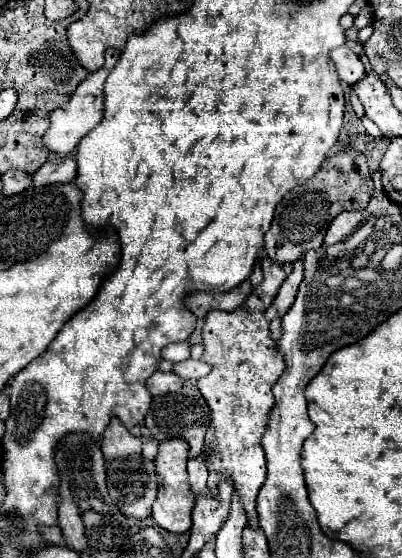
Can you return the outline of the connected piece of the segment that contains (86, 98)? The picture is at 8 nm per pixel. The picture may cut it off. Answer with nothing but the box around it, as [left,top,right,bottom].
[42,50,120,158]

